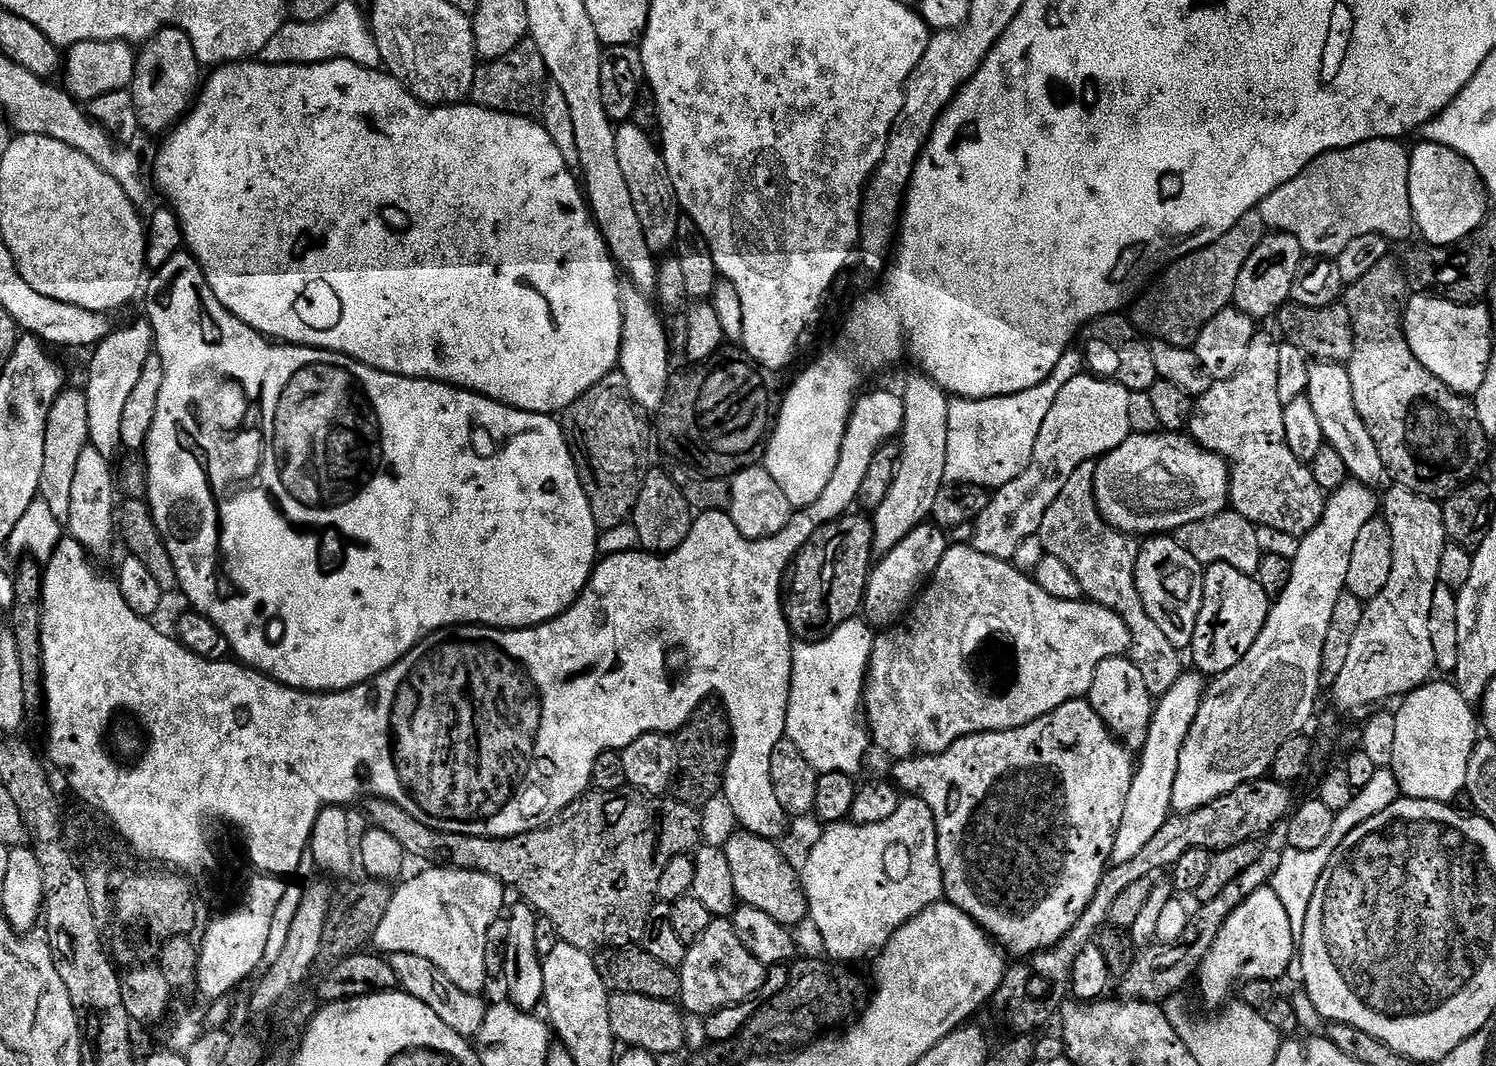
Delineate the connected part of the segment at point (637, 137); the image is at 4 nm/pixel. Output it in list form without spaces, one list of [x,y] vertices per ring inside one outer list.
[[[621,123],[616,128],[614,147],[618,150],[618,166],[622,169],[622,178],[626,178],[626,186],[630,186],[630,198],[634,198],[634,210],[638,210],[638,222],[642,222],[642,234],[646,234],[646,246],[650,246],[650,250],[654,254],[664,254],[675,245],[681,235],[680,216],[682,220],[682,209],[676,197],[674,182],[670,182],[670,170],[666,170],[663,151],[658,147],[657,141],[655,144],[634,123]]]

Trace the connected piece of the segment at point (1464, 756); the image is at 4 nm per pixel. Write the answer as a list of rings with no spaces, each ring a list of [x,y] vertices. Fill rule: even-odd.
[[[1432,680],[1409,693],[1399,704],[1399,710],[1394,714],[1394,750],[1391,751],[1389,767],[1397,779],[1401,793],[1407,799],[1451,803],[1451,799],[1465,789],[1465,770],[1478,742],[1471,703],[1462,698],[1455,683]]]

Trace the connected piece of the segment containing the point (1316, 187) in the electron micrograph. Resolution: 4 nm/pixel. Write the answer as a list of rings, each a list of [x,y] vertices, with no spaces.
[[[1399,139],[1367,140],[1349,148],[1342,148],[1339,152],[1327,152],[1317,158],[1317,160],[1310,161],[1293,180],[1278,186],[1278,190],[1274,190],[1261,202],[1258,211],[1265,229],[1272,232],[1285,232],[1294,238],[1298,238],[1302,250],[1312,258],[1335,258],[1340,256],[1342,250],[1346,250],[1346,246],[1350,246],[1350,242],[1354,242],[1354,238],[1362,238],[1366,234],[1385,236],[1390,242],[1402,239],[1408,231],[1413,231],[1414,221],[1412,218],[1412,207],[1410,206],[1410,152],[1407,147],[1404,149],[1400,144],[1403,143]]]

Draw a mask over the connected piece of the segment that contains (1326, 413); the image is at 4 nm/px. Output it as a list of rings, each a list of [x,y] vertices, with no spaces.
[[[1316,362],[1307,371],[1308,401],[1314,408],[1314,414],[1318,416],[1325,441],[1336,448],[1338,454],[1342,454],[1349,475],[1360,482],[1373,482],[1372,480],[1378,479],[1379,476],[1383,477],[1385,475],[1384,463],[1378,454],[1376,443],[1372,441],[1372,436],[1368,433],[1368,425],[1357,417],[1356,407],[1352,404],[1352,387],[1347,367],[1343,363]]]

